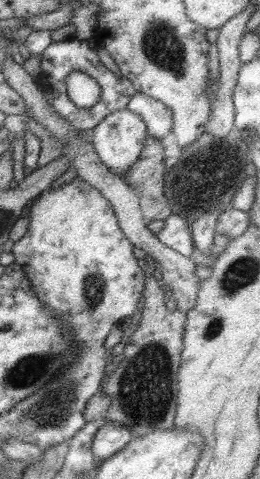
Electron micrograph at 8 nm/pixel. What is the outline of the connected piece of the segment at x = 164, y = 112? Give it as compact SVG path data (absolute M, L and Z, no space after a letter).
M135 92L126 108L143 120L148 136L161 139L161 137L172 133L172 111L160 101Z

